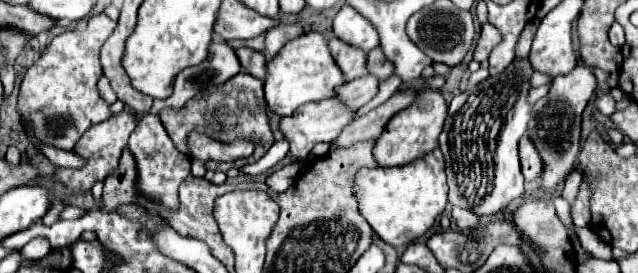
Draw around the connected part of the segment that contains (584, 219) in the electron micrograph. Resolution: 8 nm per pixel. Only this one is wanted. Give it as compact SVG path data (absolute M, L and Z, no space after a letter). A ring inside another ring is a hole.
M583 179L583 183L581 183L577 201L571 209L571 217L573 217L573 223L577 227L587 227L589 225L589 185L587 185L587 179Z

